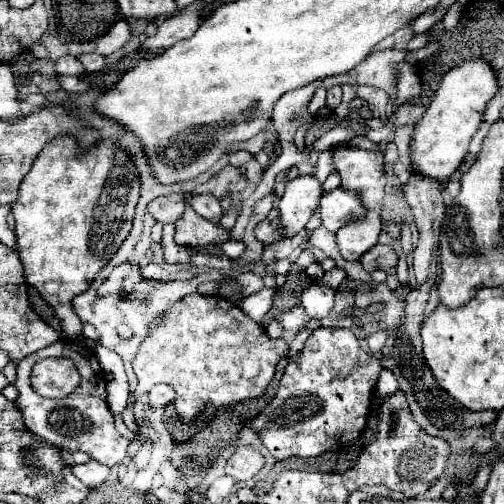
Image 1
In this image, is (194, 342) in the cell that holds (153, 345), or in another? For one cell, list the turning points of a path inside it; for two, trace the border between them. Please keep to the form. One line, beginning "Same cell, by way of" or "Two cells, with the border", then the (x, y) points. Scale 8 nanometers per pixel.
Same cell, by way of (155, 344)

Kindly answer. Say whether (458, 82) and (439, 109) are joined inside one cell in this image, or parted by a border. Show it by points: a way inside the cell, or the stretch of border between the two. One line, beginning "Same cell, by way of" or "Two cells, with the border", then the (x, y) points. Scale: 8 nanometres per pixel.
Same cell, by way of (448, 96)

